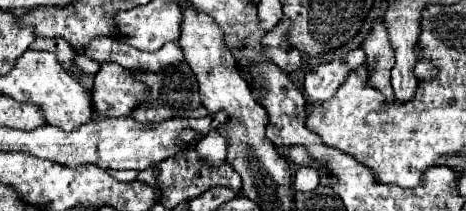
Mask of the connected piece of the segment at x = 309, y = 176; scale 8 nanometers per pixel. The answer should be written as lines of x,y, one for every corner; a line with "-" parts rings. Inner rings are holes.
303,166
297,170
295,174
295,190
297,192
309,192
309,190
315,190
319,186
319,172
311,166

